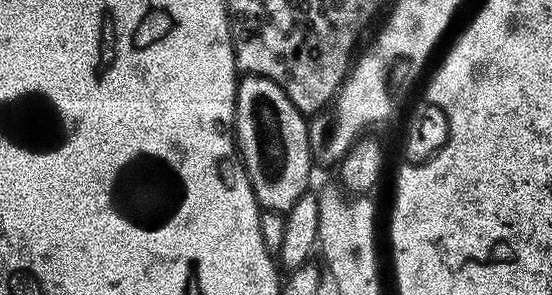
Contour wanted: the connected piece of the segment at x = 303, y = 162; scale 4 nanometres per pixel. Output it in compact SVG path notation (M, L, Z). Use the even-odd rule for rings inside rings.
M245 75L236 85L236 118L234 139L241 164L248 172L250 186L261 209L288 213L300 196L309 191L308 175L314 169L312 151L308 145L308 125L304 113L298 111L287 94L266 78Z

